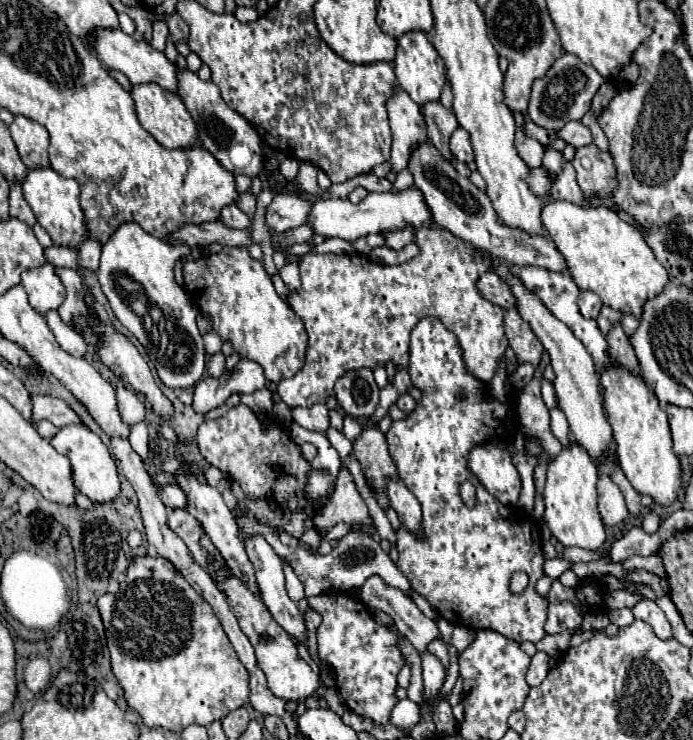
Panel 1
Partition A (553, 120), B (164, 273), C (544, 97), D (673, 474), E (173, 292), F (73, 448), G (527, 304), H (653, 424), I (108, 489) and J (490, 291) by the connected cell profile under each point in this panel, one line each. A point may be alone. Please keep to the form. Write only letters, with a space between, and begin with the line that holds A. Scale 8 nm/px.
A C
B E
D H
F I
G
J

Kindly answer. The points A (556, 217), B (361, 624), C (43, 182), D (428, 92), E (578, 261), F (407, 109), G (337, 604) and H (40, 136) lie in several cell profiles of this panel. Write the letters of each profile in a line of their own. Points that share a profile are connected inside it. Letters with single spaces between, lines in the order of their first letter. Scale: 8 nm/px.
A E
B G
C
D
F
H

